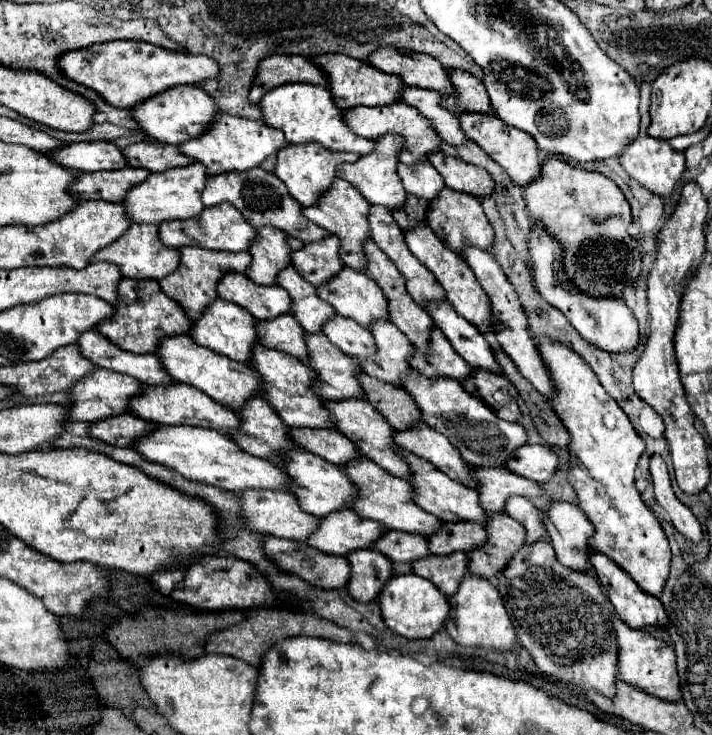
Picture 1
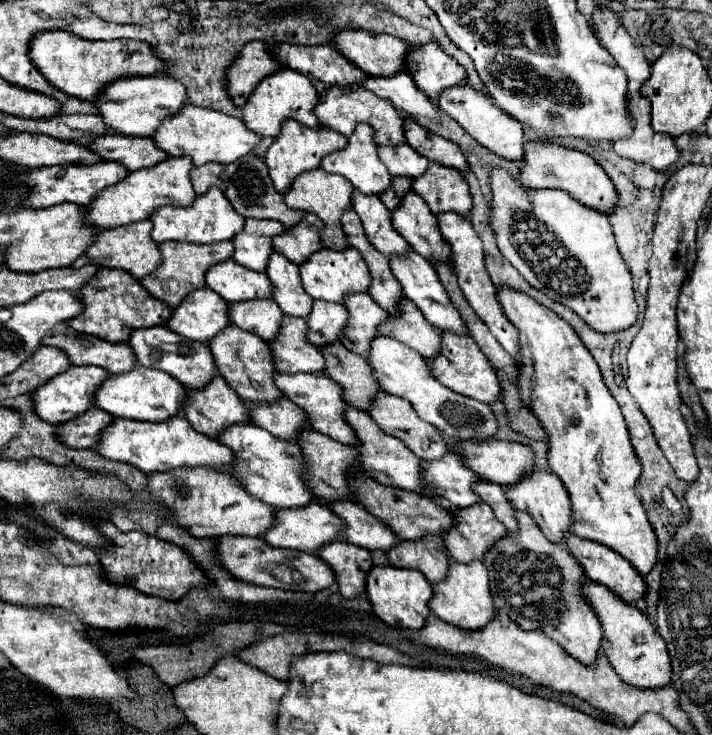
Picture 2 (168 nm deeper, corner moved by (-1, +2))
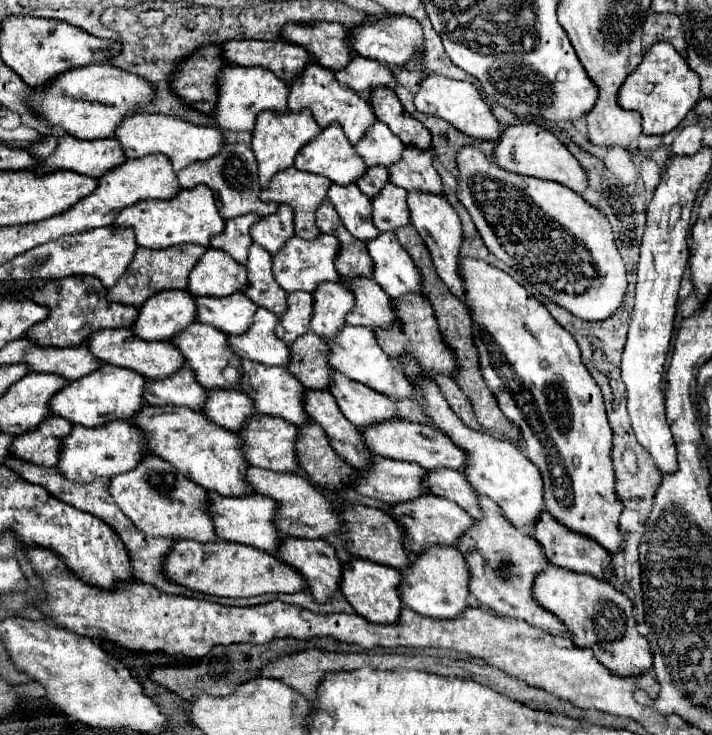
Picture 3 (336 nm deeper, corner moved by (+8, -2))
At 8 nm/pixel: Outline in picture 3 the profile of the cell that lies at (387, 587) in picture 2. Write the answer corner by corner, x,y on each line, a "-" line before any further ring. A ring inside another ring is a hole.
354,557
346,567
342,565
342,579
340,579
340,591
344,599
354,607
358,615
372,623
396,623
402,601
398,595
398,583
400,583
400,571
388,565
380,565
368,559

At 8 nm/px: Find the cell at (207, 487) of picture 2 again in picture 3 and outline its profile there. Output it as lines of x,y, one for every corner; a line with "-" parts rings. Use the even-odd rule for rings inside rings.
146,455
136,469
110,479
110,495
118,507
132,519
132,523
154,537
214,541
216,533
208,513
206,489
186,479
178,469
158,455

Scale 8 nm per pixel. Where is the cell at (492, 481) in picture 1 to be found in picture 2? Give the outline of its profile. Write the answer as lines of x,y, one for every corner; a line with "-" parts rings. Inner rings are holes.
449,451
439,463
423,463
423,471
427,471
427,479
445,491
443,497
457,507
471,507
479,503
479,495
473,491
473,485
481,479
475,471
471,471
459,453

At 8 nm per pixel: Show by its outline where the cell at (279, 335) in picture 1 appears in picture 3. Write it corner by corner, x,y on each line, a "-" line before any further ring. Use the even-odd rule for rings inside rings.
242,293
226,297
194,297
198,321
220,329
226,335
240,335
250,327
250,319
258,309

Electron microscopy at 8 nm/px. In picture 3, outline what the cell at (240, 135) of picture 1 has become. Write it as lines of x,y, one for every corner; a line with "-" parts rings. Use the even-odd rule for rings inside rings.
134,113
122,119
122,123
114,131
114,139
120,141
120,147
128,159
138,159
150,153
162,153
170,159
170,163
174,165
174,171
180,171
194,161
204,161
214,157
224,145
222,133
214,127
192,125
178,117
150,115
150,113

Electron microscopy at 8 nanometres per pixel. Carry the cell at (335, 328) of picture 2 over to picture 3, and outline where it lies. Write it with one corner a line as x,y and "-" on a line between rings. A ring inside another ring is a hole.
306,291
288,293
288,307
280,315
280,323
276,327
276,337
286,341
286,345
294,343
296,337
304,335
310,329
310,309
312,295

